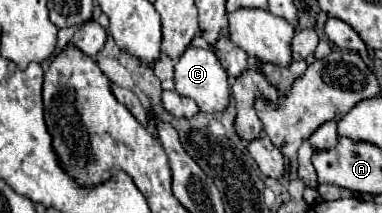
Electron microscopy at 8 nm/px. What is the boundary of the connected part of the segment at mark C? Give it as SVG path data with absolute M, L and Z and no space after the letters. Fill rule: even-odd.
M188 46L188 50L180 56L180 60L174 66L174 82L176 82L176 92L196 100L202 112L212 114L228 106L228 98L230 98L228 74L212 50Z

